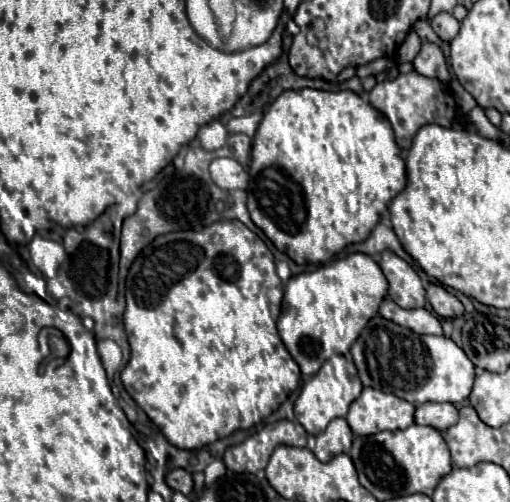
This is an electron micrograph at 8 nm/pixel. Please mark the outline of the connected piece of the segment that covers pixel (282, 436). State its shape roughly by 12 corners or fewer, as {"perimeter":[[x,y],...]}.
{"perimeter":[[298,421],[268,423],[228,447],[224,463],[234,473],[266,467],[274,447],[306,447]]}

